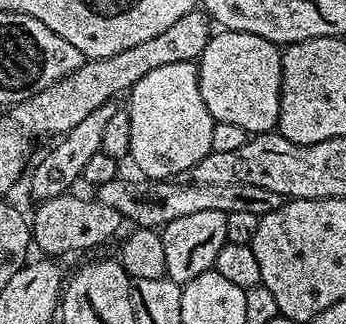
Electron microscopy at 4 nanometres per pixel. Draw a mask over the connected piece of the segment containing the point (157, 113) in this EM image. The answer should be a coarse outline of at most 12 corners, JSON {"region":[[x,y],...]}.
{"region":[[198,64],[152,69],[128,92],[129,158],[148,179],[209,155]]}

